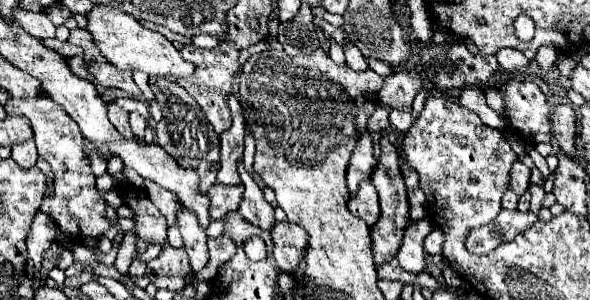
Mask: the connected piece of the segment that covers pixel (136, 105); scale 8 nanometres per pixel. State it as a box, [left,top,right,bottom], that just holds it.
[116,98,150,119]

